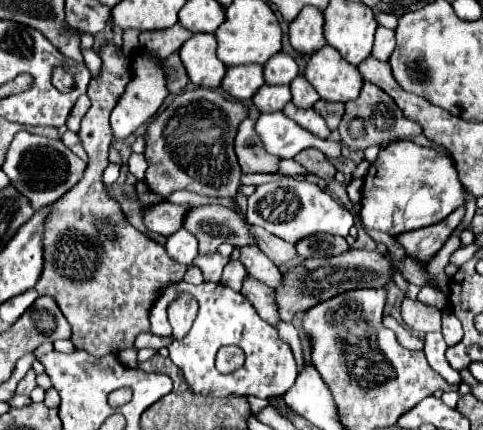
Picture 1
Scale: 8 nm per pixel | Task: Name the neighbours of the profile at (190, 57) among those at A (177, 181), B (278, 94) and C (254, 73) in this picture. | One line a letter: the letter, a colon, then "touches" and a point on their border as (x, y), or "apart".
A: touches (207, 88)
B: apart
C: touches (223, 77)

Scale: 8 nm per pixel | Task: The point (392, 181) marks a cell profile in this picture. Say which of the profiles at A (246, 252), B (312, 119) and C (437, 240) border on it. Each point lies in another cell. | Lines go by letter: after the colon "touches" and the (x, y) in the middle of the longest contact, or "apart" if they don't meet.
A: apart
B: apart
C: touches (430, 225)

